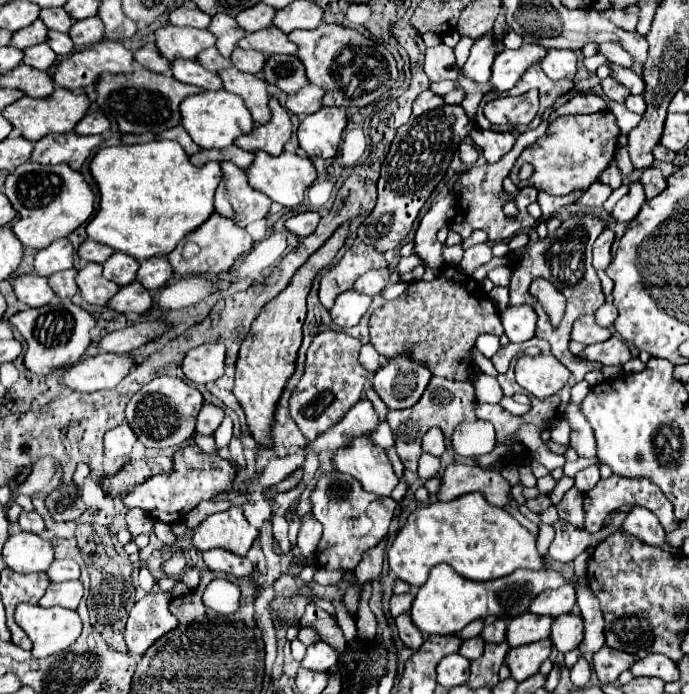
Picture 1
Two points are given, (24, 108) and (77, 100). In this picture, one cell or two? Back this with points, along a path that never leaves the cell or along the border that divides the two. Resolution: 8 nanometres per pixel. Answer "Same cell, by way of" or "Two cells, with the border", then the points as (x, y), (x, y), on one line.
Same cell, by way of (50, 111)

